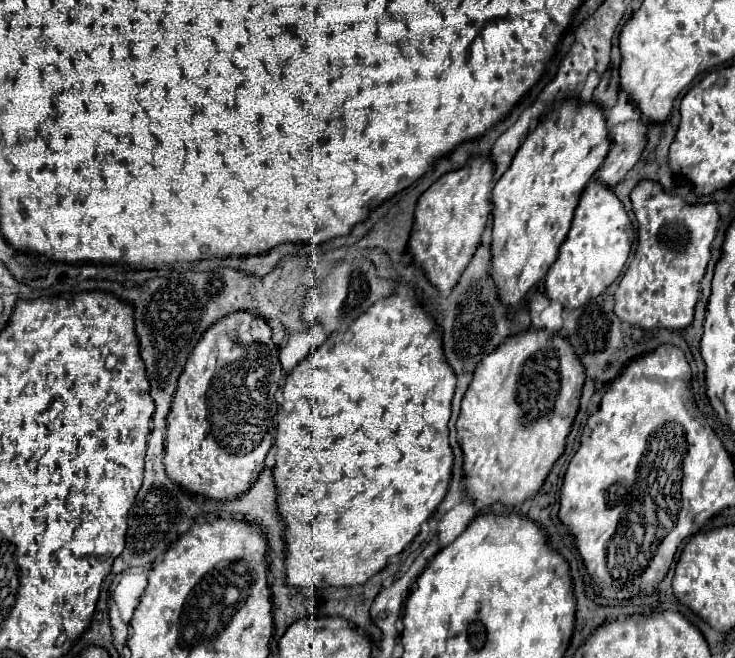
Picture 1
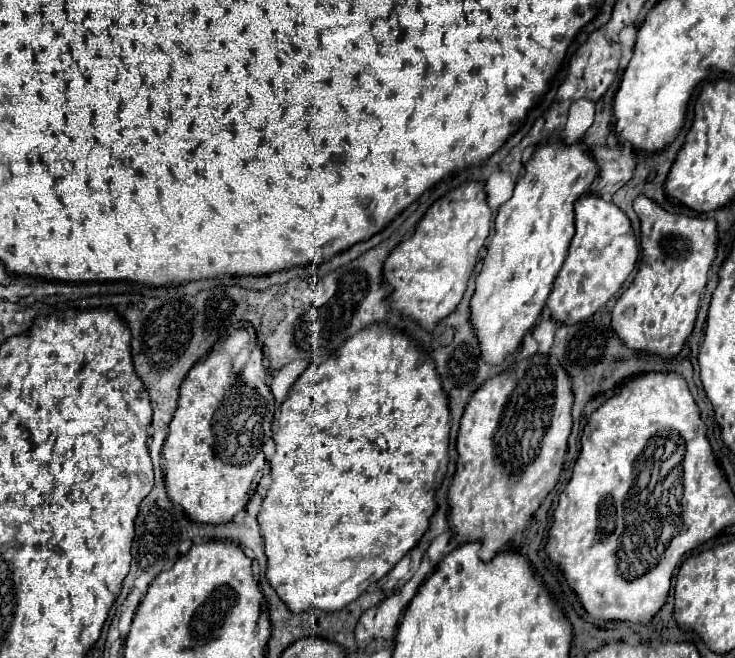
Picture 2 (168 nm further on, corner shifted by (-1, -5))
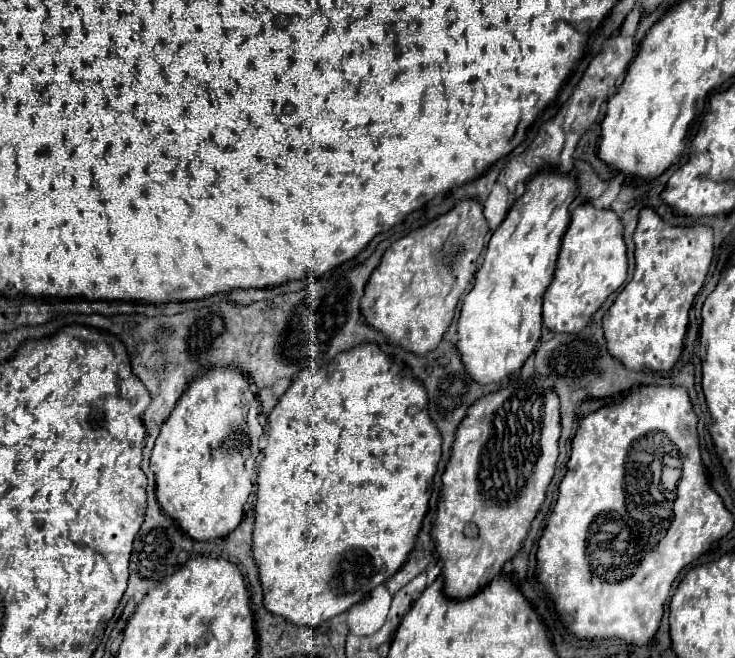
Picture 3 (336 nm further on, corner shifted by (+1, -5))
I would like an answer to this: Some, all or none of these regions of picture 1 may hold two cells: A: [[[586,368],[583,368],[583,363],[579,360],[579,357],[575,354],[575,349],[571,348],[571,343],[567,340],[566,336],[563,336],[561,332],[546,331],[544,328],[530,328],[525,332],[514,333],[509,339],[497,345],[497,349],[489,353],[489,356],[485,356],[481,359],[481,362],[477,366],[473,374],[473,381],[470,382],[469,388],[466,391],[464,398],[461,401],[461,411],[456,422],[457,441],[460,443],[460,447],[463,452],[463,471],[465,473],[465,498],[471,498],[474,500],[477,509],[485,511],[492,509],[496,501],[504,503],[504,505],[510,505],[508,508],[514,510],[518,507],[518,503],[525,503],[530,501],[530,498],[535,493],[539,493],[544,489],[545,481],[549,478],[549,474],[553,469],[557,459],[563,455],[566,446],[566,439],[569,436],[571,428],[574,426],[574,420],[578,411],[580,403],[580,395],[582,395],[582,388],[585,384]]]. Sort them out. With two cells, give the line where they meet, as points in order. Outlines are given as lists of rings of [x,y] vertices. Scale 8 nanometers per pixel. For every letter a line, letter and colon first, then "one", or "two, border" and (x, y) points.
A: one

